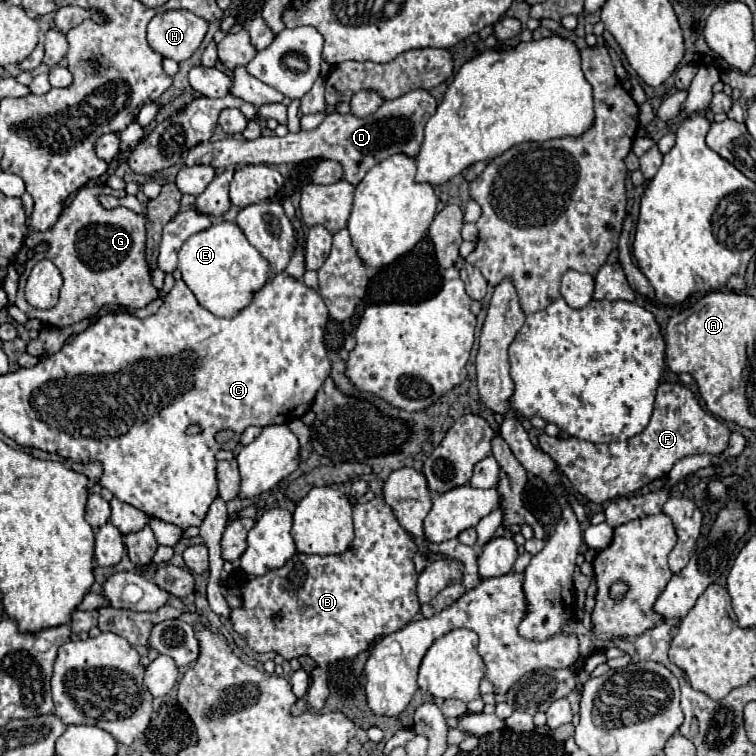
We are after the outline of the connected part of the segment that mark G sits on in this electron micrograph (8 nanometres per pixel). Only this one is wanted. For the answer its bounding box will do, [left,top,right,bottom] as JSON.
[16,185,160,327]

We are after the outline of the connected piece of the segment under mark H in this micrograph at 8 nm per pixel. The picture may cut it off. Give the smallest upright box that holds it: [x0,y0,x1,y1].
[148,11,208,63]

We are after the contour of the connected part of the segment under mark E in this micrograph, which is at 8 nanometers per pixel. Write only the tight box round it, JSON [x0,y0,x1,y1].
[178,221,270,319]

